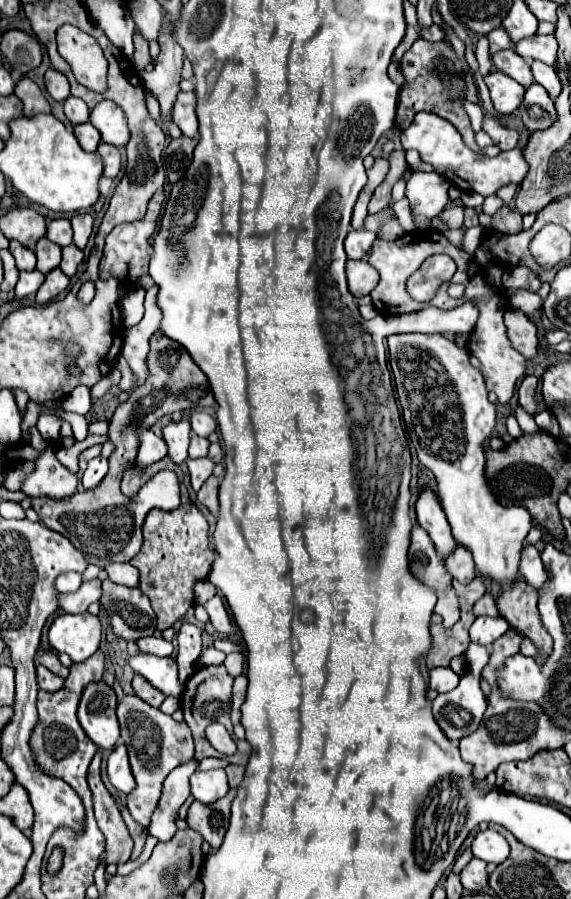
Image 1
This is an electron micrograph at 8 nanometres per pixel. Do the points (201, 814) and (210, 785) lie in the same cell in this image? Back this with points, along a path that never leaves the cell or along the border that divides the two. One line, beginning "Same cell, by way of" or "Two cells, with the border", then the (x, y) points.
Two cells, with the border (195, 800), (205, 804), (214, 803), (214, 801), (222, 799), (229, 790)

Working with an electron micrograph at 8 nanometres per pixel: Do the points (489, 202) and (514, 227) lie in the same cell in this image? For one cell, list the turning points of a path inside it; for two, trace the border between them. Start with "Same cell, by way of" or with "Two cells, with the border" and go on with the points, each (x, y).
Two cells, with the border (482, 212), (486, 215), (489, 215), (490, 217), (493, 217), (505, 204)

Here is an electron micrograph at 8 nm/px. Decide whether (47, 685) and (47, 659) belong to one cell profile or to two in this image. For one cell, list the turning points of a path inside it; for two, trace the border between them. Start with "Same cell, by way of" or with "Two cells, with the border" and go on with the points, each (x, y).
Two cells, with the border (39, 664), (42, 664), (48, 671), (64, 680)

